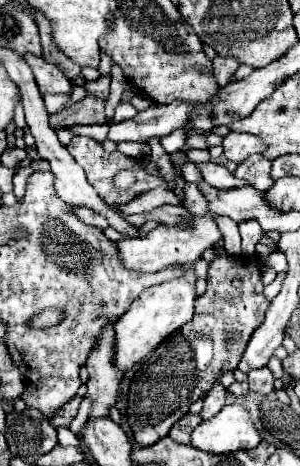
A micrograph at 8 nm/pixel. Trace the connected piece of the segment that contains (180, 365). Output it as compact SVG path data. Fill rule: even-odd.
M221 248L217 250L217 258L209 264L209 274L207 274L207 292L195 300L195 316L191 322L187 322L183 328L167 336L141 364L137 364L135 374L131 378L129 394L127 394L127 414L125 420L133 432L133 440L139 446L151 446L165 438L171 430L171 426L189 412L189 406L203 398L209 388L213 386L213 380L221 376L221 372L235 370L245 350L245 344L249 342L249 336L253 330L261 324L265 318L265 312L269 308L269 300L263 296L263 284L261 284L261 270L255 264L255 258L241 260L241 258L231 258L227 252ZM241 278L243 286L241 290L233 288L231 280Z

